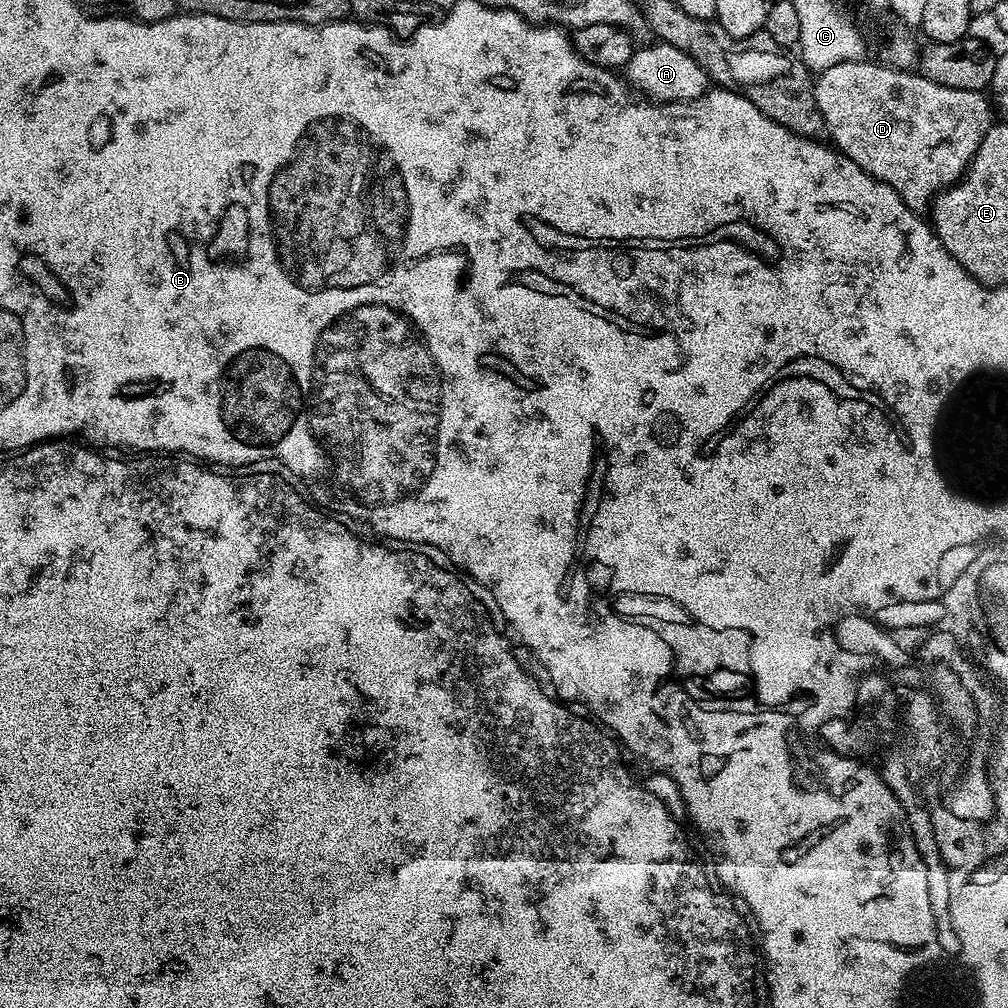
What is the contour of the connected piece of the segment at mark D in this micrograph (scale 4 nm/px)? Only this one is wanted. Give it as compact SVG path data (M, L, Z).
M868 58L851 60L850 62L838 62L838 66L825 68L823 72L815 77L812 93L814 94L816 105L820 111L820 117L824 120L827 135L832 135L833 141L831 140L831 143L835 145L839 151L843 152L846 158L858 162L858 166L862 166L862 170L866 170L866 174L870 174L876 180L880 180L886 186L890 186L894 189L902 198L902 202L906 202L906 206L910 206L914 210L927 209L944 189L952 187L952 185L967 172L968 165L971 164L974 154L982 142L982 138L988 133L988 129L991 128L994 123L994 117L992 117L992 112L994 116L994 108L990 103L989 97L985 95L984 92L958 90L950 86L942 86L938 82L934 82L930 78L919 75L912 70L889 68L888 65L883 62L871 64Z

